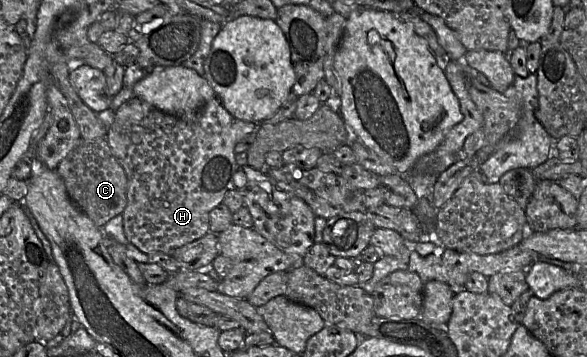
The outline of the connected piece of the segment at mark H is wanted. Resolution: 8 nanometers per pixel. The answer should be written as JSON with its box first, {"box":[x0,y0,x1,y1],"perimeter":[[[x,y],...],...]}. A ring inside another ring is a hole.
{"box":[106,97,258,256],"perimeter":[[[137,97],[123,103],[115,112],[106,141],[127,176],[127,205],[122,216],[129,242],[146,254],[161,252],[173,256],[180,247],[210,232],[210,211],[223,201],[228,190],[235,189],[233,176],[239,167],[235,145],[258,127],[257,123],[232,116],[217,97],[190,117],[165,113]]]}

